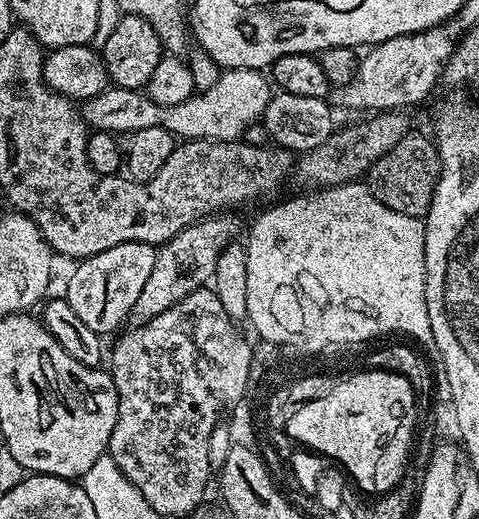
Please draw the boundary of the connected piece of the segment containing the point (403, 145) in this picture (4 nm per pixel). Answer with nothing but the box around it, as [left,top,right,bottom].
[367,131,441,219]

